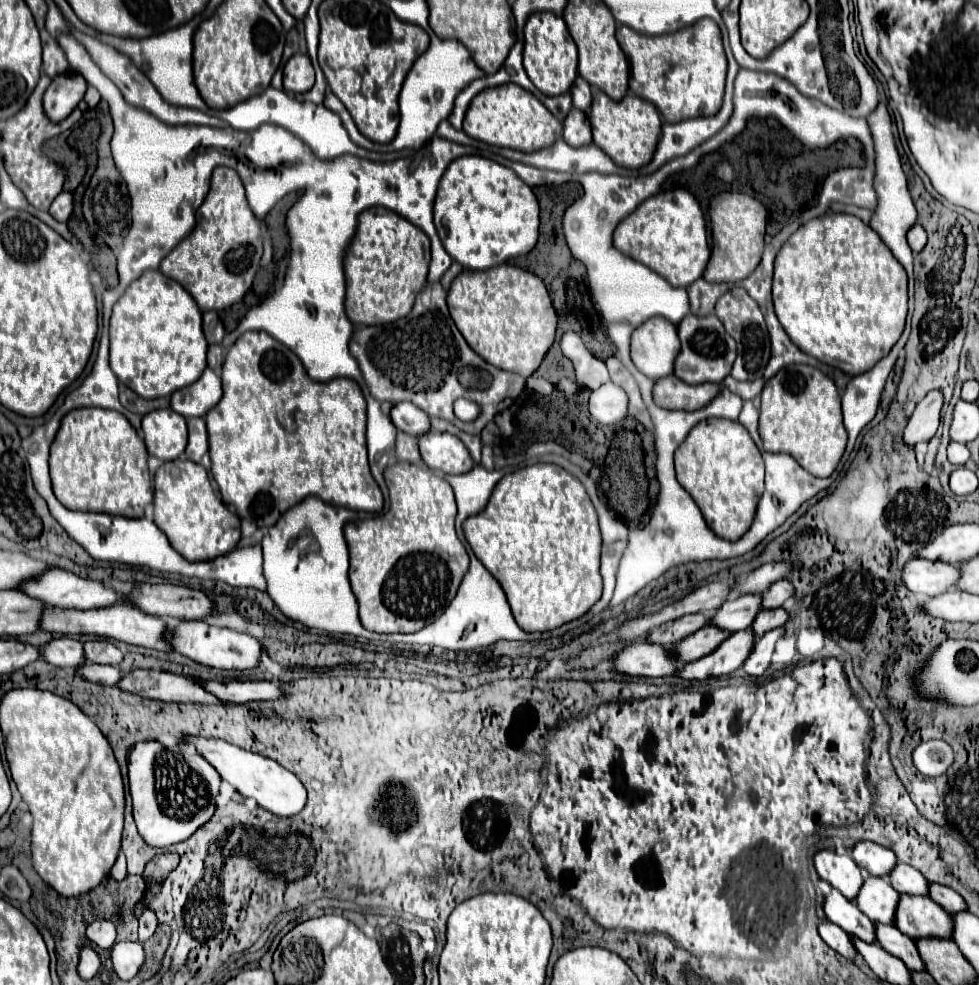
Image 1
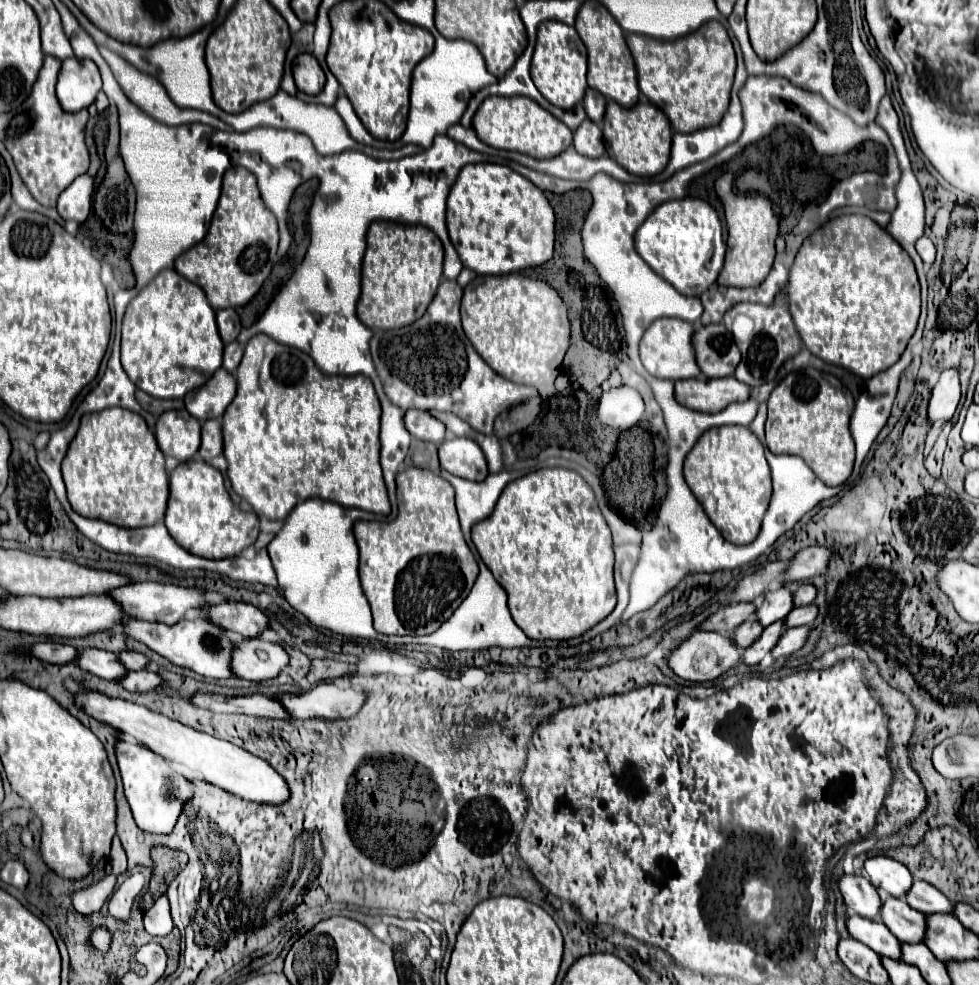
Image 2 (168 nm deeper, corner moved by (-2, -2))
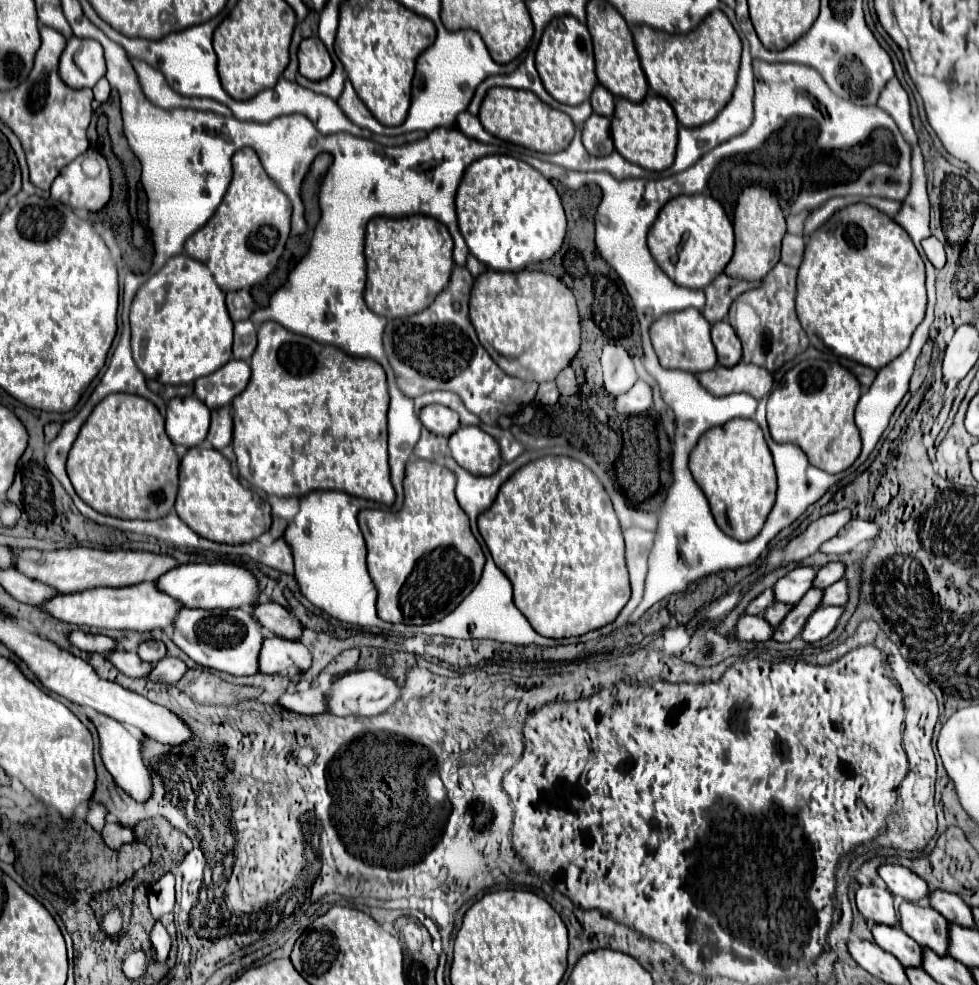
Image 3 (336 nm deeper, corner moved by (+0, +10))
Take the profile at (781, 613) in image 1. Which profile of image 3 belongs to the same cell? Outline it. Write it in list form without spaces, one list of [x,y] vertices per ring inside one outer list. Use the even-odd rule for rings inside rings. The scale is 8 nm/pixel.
[[[838,580],[822,590],[822,606],[844,606],[848,600],[848,588],[844,580]]]

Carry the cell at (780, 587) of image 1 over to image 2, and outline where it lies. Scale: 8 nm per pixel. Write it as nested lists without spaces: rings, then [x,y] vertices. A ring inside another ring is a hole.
[[[804,584],[800,586],[796,592],[794,592],[794,604],[796,606],[808,606],[814,602],[814,596],[816,596],[818,588],[814,584]]]

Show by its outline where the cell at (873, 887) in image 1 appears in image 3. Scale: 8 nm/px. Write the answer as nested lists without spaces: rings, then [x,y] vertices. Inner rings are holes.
[[[902,900],[898,904],[900,928],[920,946],[928,946],[942,956],[948,954],[948,920],[928,904]]]

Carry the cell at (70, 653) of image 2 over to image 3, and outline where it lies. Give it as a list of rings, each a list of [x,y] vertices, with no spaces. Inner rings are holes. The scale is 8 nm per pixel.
[[[82,630],[70,632],[70,644],[84,650],[84,652],[110,652],[114,648],[114,640],[100,634],[90,634]]]

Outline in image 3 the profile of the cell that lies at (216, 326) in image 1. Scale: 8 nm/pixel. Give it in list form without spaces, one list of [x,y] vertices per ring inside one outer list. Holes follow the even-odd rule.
[[[246,290],[226,292],[226,308],[228,308],[232,322],[240,322],[240,320],[250,318],[250,314],[254,310],[254,300],[250,298],[250,294]]]

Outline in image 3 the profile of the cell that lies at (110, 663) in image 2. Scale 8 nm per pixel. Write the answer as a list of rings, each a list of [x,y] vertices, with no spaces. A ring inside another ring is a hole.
[[[112,650],[106,654],[106,658],[114,668],[118,668],[122,674],[126,674],[130,678],[144,678],[152,670],[152,664],[142,662],[134,652]]]

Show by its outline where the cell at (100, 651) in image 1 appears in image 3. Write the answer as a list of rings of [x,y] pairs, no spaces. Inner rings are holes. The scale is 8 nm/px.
[[[146,640],[146,642],[142,642],[140,646],[138,646],[138,656],[140,656],[140,660],[144,660],[144,662],[156,662],[156,660],[160,660],[162,656],[166,654],[166,646],[162,644],[162,642],[158,642],[158,640]]]

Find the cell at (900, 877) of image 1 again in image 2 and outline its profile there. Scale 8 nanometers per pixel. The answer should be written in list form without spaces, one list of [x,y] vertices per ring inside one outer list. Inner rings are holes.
[[[914,880],[910,892],[906,894],[906,902],[922,914],[952,914],[954,908],[954,904],[942,892],[938,892],[938,888],[922,880]]]

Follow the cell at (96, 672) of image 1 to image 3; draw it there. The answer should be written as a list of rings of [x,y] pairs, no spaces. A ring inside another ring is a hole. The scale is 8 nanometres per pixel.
[[[164,656],[162,660],[158,660],[152,668],[152,672],[146,676],[148,680],[152,682],[176,682],[182,678],[182,674],[186,672],[186,664],[178,658],[172,658],[172,656]]]

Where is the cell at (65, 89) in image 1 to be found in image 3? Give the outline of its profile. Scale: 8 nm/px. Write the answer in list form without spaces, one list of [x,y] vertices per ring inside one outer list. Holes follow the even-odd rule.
[[[70,38],[60,56],[58,74],[62,82],[74,90],[92,88],[104,74],[104,54],[96,40]]]

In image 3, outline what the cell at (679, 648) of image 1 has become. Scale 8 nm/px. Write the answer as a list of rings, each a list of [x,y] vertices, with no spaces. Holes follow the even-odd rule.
[[[772,604],[772,606],[768,606],[768,610],[766,610],[766,614],[764,614],[764,620],[768,622],[768,624],[774,624],[772,628],[776,628],[780,622],[782,622],[782,618],[788,614],[788,610],[790,610],[792,606],[784,606],[784,604]]]

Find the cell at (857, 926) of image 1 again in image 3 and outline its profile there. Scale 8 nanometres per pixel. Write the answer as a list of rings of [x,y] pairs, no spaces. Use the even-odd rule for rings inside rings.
[[[872,924],[874,942],[894,954],[902,966],[920,966],[920,946],[902,932],[900,926],[886,926],[886,924]]]

